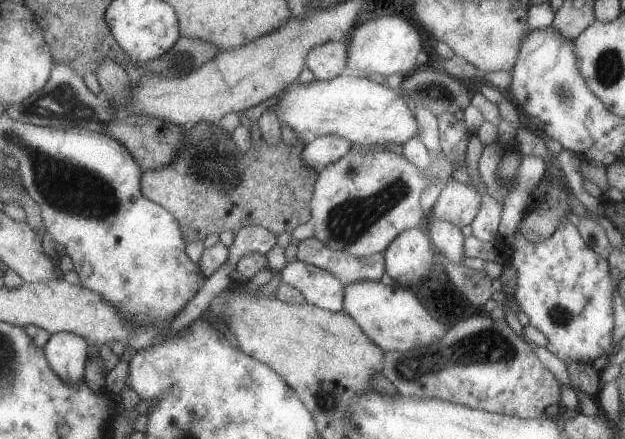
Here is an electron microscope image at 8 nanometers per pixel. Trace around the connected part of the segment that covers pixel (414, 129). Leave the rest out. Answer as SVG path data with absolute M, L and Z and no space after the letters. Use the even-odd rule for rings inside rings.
M351 71L330 81L317 78L310 83L297 81L292 83L280 95L280 98L280 102L273 107L278 111L280 121L282 124L286 123L294 127L302 136L312 134L319 137L336 133L350 139L352 143L362 146L391 143L398 143L403 146L416 133L419 133L419 124L414 116L413 106L400 93L390 88L388 84L382 85L378 81L368 79L368 76L360 76Z

